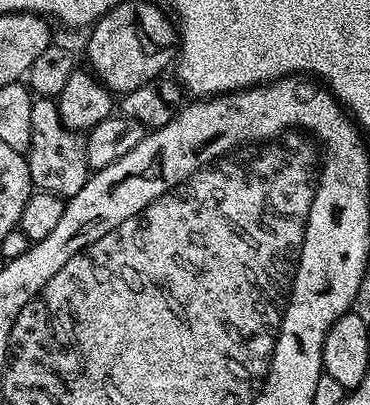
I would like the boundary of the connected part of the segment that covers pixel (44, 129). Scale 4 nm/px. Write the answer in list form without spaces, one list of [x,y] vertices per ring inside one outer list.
[[[50,98],[35,99],[32,106],[32,130],[34,133],[30,143],[30,151],[25,153],[26,165],[30,171],[31,185],[37,191],[56,194],[63,198],[80,194],[80,190],[84,190],[84,182],[92,174],[92,169],[88,166],[88,158],[86,157],[85,135],[80,132],[72,132],[64,126],[64,122],[58,113],[58,105]]]

